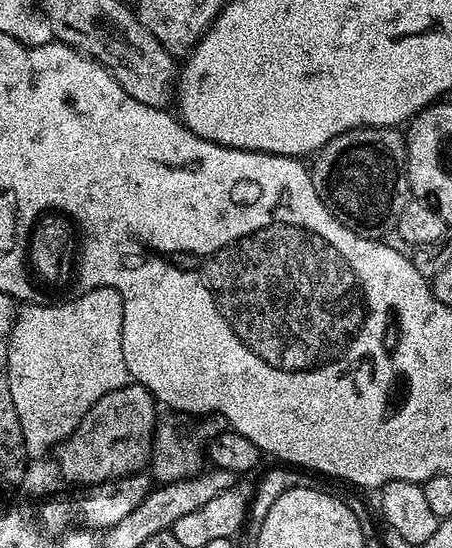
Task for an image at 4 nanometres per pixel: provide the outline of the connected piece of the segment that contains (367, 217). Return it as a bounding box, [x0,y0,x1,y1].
[310,127,412,240]

